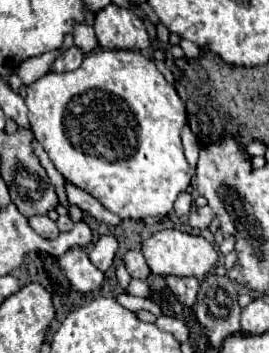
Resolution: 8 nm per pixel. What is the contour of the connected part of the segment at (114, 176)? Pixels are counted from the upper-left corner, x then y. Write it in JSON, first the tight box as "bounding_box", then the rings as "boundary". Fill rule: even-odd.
{"bounding_box":[25,48,193,218],"boundary":[[[97,48],[73,72],[45,74],[27,86],[25,104],[35,138],[67,182],[97,198],[119,218],[161,218],[173,210],[177,196],[191,184],[193,170],[183,156],[181,128],[187,124],[185,104],[157,66],[135,50]]]}

